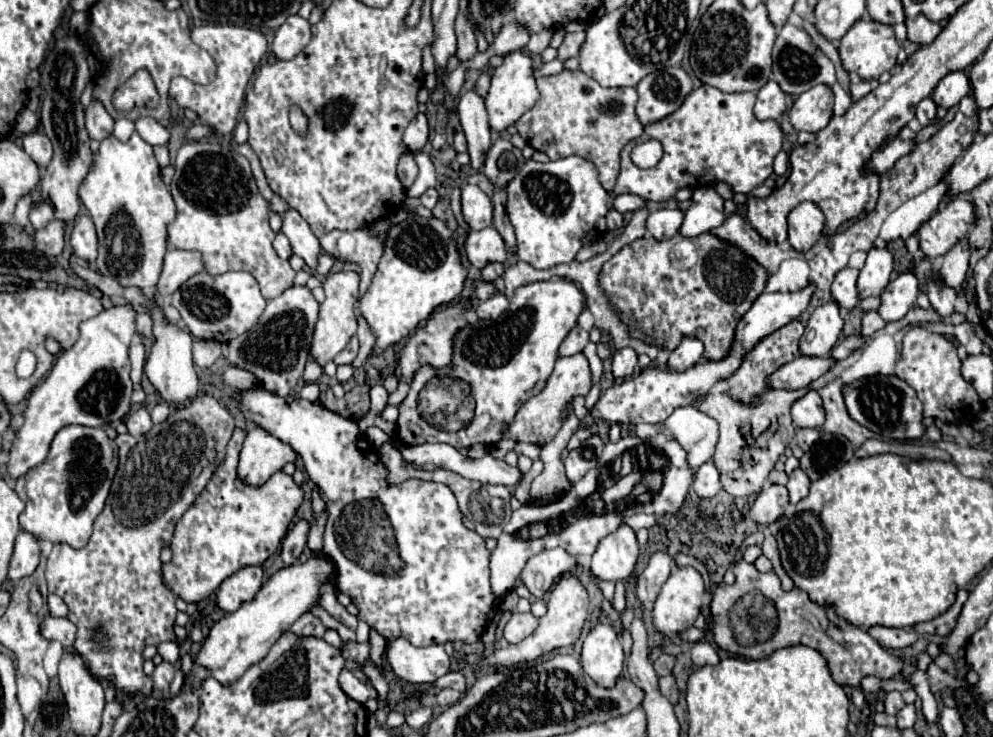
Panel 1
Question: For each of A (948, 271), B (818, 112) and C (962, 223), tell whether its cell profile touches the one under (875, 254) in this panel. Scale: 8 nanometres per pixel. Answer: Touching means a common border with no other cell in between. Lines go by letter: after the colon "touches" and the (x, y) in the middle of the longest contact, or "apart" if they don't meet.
A: apart
B: apart
C: apart

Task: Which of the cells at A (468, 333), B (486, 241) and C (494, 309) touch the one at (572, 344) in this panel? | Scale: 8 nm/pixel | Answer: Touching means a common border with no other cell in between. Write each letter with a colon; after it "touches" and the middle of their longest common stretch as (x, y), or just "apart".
A: touches (563, 339)
B: apart
C: apart

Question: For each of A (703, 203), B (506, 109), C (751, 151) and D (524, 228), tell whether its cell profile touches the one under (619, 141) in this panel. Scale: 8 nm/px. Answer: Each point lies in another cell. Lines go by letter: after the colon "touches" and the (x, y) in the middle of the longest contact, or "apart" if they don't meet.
A: apart
B: touches (533, 104)
C: touches (620, 156)
D: touches (591, 163)

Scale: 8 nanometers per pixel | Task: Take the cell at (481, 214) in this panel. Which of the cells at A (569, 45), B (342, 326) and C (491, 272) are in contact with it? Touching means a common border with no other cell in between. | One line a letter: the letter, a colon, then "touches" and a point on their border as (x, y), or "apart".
A: apart
B: apart
C: apart

